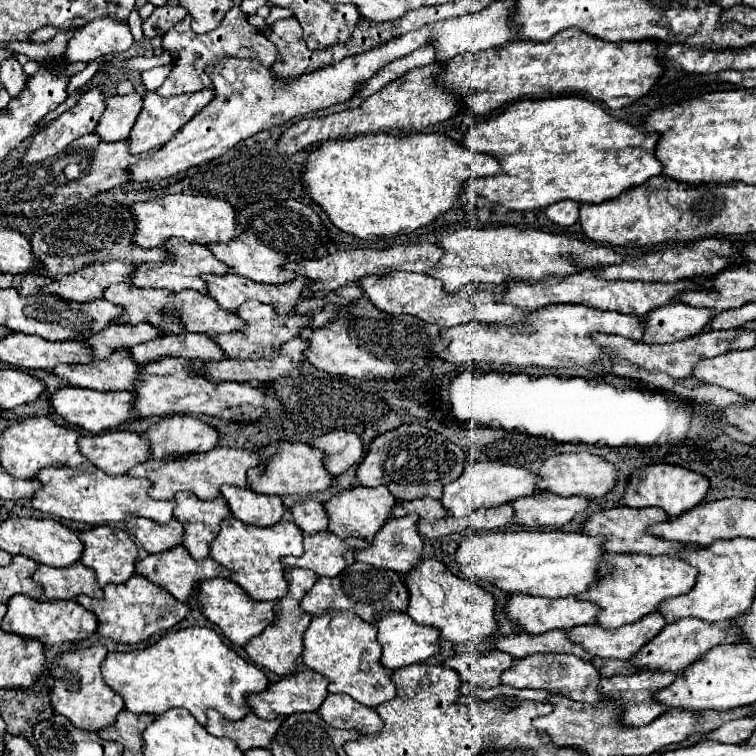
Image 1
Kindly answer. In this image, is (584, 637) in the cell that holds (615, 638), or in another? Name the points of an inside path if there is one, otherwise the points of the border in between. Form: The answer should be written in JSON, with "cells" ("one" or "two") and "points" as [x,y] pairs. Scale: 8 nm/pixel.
{"cells":"one","points":[[600,641]]}

